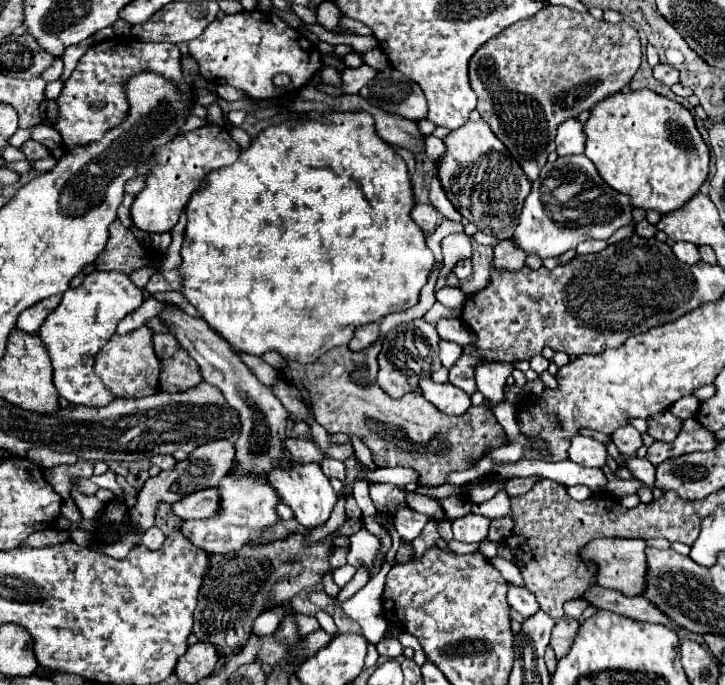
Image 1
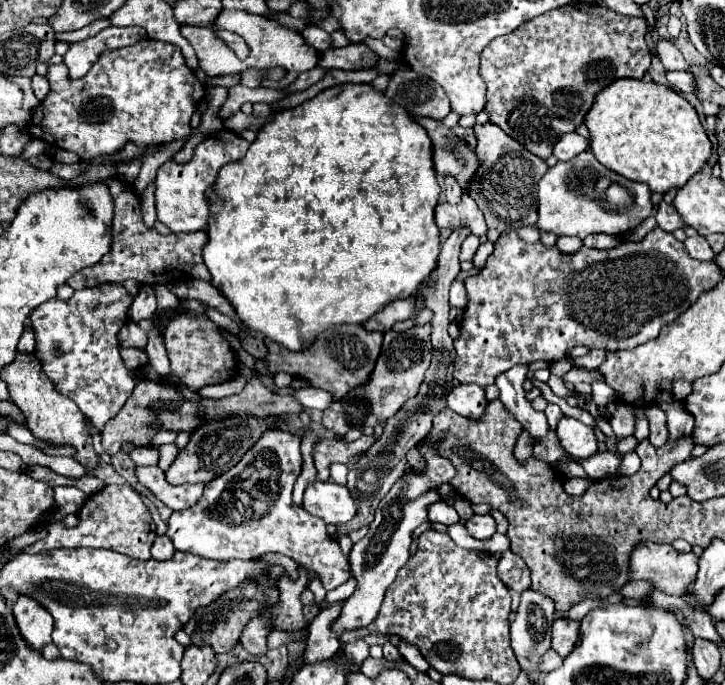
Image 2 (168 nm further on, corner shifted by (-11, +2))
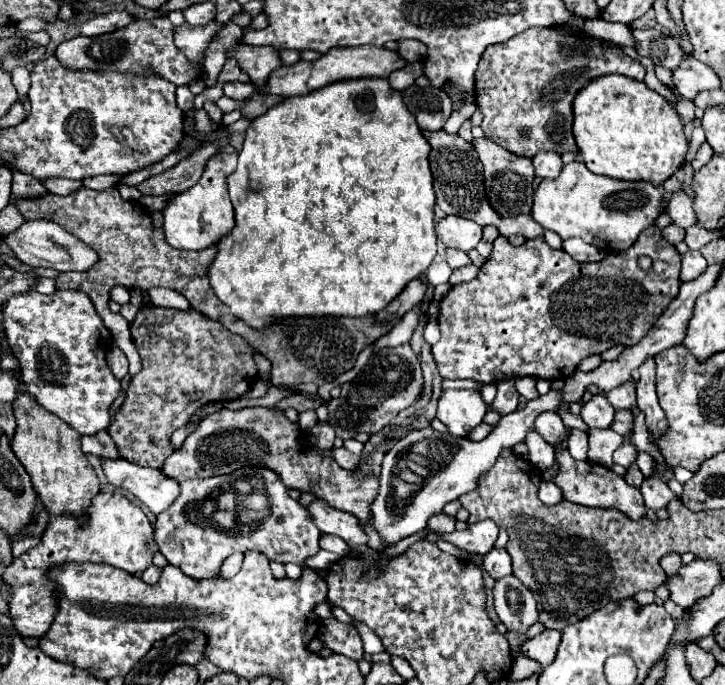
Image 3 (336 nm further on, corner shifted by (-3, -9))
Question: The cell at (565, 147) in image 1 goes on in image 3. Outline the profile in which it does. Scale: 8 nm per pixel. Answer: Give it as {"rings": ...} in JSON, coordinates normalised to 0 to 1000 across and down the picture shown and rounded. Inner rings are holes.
{"rings":[[[743,222],[735,228],[738,254],[746,260],[768,260],[777,245],[777,234],[768,222]]]}

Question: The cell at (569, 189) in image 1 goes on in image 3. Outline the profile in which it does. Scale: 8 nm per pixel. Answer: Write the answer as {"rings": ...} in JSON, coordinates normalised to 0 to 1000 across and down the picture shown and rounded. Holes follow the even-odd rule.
{"rings":[[[799,234],[777,242],[771,260],[752,260],[738,277],[735,321],[777,350],[801,347],[834,368],[868,362],[879,345],[912,312],[914,274],[898,269],[865,269],[810,248]]]}

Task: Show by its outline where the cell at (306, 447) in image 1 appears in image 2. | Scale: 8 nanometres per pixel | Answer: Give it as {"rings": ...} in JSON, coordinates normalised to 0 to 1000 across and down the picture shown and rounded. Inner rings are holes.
{"rings":[[[498,638],[487,647],[479,644],[468,644],[468,641],[443,641],[434,650],[432,667],[434,667],[434,682],[437,682],[437,699],[440,702],[451,702],[454,699],[454,673],[465,673],[465,676],[481,676],[481,670],[487,664],[495,664],[501,658],[506,658],[514,650],[517,638]]]}

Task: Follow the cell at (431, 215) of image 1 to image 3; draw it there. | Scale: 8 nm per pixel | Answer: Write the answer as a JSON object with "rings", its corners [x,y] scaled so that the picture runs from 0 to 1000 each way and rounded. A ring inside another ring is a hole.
{"rings":[[[611,315],[600,324],[603,347],[622,362],[647,368],[663,353],[663,330],[636,315]]]}

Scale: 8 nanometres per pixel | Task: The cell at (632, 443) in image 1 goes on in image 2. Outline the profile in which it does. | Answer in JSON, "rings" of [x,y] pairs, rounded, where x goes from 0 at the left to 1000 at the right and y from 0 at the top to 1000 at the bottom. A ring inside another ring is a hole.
{"rings":[[[848,585],[851,597],[843,606],[843,623],[851,638],[868,638],[876,632],[876,606],[873,591],[859,591],[859,585]]]}

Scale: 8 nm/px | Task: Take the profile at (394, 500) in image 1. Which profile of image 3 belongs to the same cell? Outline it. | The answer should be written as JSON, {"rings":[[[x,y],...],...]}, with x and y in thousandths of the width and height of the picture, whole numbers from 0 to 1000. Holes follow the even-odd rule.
{"rings":[[[608,747],[608,750],[603,750],[603,753],[597,753],[592,759],[589,771],[597,774],[597,777],[606,777],[606,780],[619,780],[619,777],[628,774],[628,756],[622,756],[622,753]]]}

